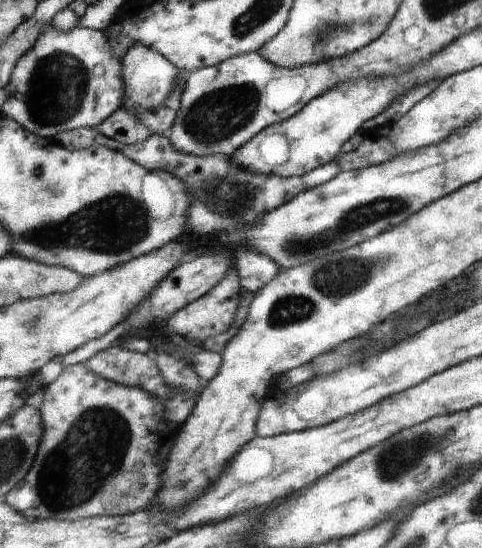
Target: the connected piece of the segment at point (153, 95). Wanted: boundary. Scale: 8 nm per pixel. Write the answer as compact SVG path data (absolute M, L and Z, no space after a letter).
M141 43L130 46L121 61L124 82L122 106L133 113L146 113L161 107L182 76L183 80L188 76L186 72L173 66L162 54Z

